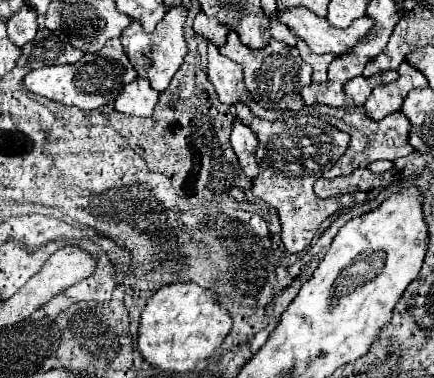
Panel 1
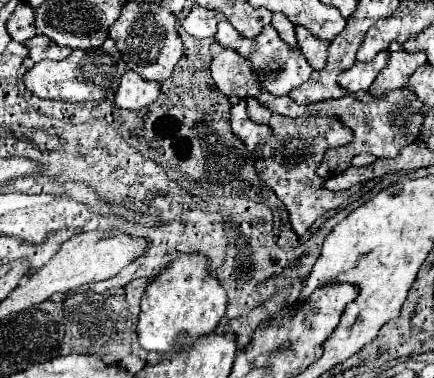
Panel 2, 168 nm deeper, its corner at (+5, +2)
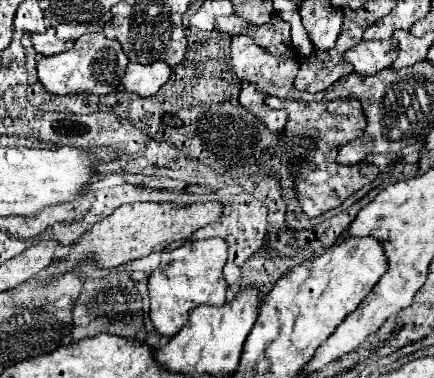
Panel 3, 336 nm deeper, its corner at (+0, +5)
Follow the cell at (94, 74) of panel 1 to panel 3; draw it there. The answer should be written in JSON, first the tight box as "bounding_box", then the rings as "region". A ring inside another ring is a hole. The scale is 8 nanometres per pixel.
{"bounding_box":[37,34,129,96],"region":[[[85,34],[79,40],[75,40],[75,46],[69,52],[41,58],[37,62],[37,74],[39,74],[39,82],[51,94],[67,96],[67,94],[87,92],[87,94],[101,96],[101,94],[115,92],[119,88],[127,62],[129,60],[123,54],[121,44],[117,44],[117,40],[109,40],[103,34]]]}

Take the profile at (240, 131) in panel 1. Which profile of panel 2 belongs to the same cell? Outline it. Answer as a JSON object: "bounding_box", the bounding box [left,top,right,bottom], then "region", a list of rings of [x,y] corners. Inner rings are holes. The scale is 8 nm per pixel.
{"bounding_box":[232,99,272,149],"region":[[[240,99],[238,105],[232,107],[232,131],[236,131],[236,135],[240,135],[240,139],[244,139],[244,143],[248,145],[248,149],[256,149],[256,145],[262,141],[262,137],[272,137],[272,129],[268,125],[260,125],[254,123],[252,119],[248,119],[246,113],[246,99]]]}

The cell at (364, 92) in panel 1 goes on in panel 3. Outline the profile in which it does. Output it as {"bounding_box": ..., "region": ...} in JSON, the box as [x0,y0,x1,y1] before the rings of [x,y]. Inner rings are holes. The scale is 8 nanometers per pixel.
{"bounding_box":[345,38,397,76],"region":[[[389,38],[383,42],[375,40],[363,40],[349,52],[345,52],[345,62],[353,64],[355,72],[359,76],[375,76],[375,72],[381,72],[393,64],[397,58],[397,40]]]}

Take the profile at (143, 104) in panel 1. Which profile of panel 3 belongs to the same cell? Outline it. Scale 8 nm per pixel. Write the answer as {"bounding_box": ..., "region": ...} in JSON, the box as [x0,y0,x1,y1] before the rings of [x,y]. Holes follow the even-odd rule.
{"bounding_box":[123,62,171,98],"region":[[[131,62],[123,76],[123,86],[127,92],[135,92],[141,98],[147,98],[147,96],[155,96],[159,88],[169,80],[169,76],[171,76],[171,68],[163,62],[155,62],[149,66]]]}

